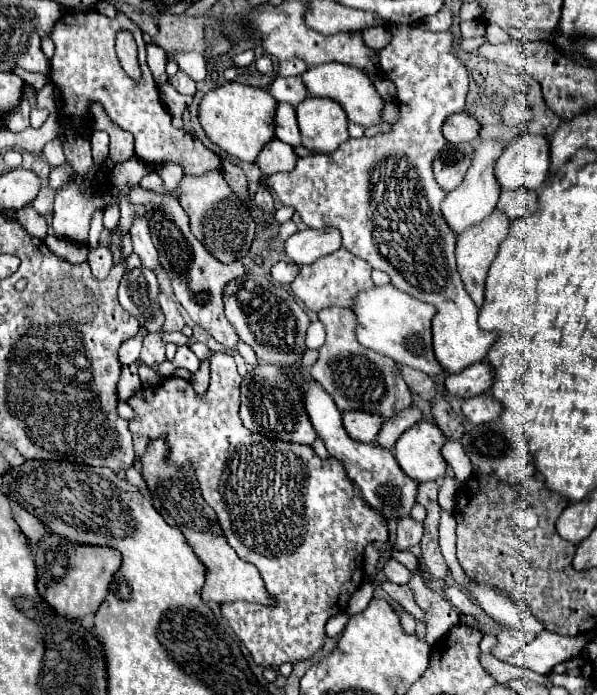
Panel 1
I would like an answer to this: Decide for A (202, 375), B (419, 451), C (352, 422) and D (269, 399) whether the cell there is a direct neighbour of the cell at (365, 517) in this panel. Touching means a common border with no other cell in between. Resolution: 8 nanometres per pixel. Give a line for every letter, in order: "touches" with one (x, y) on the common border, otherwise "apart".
A: touches (208, 383)
B: apart
C: apart
D: touches (259, 432)

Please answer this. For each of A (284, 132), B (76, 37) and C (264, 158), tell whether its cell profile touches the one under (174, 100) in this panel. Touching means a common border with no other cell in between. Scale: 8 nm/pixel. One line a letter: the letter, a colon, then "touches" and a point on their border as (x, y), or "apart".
A: apart
B: touches (163, 102)
C: apart

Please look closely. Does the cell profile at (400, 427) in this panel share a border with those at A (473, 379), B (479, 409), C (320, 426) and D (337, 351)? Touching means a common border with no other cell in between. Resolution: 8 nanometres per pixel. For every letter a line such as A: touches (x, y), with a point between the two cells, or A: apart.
A: apart
B: apart
C: touches (381, 447)
D: touches (397, 412)

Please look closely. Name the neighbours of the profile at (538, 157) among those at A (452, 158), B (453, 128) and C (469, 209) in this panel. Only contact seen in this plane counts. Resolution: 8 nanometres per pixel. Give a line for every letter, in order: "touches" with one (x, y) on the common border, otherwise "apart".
A: apart
B: apart
C: touches (493, 171)

